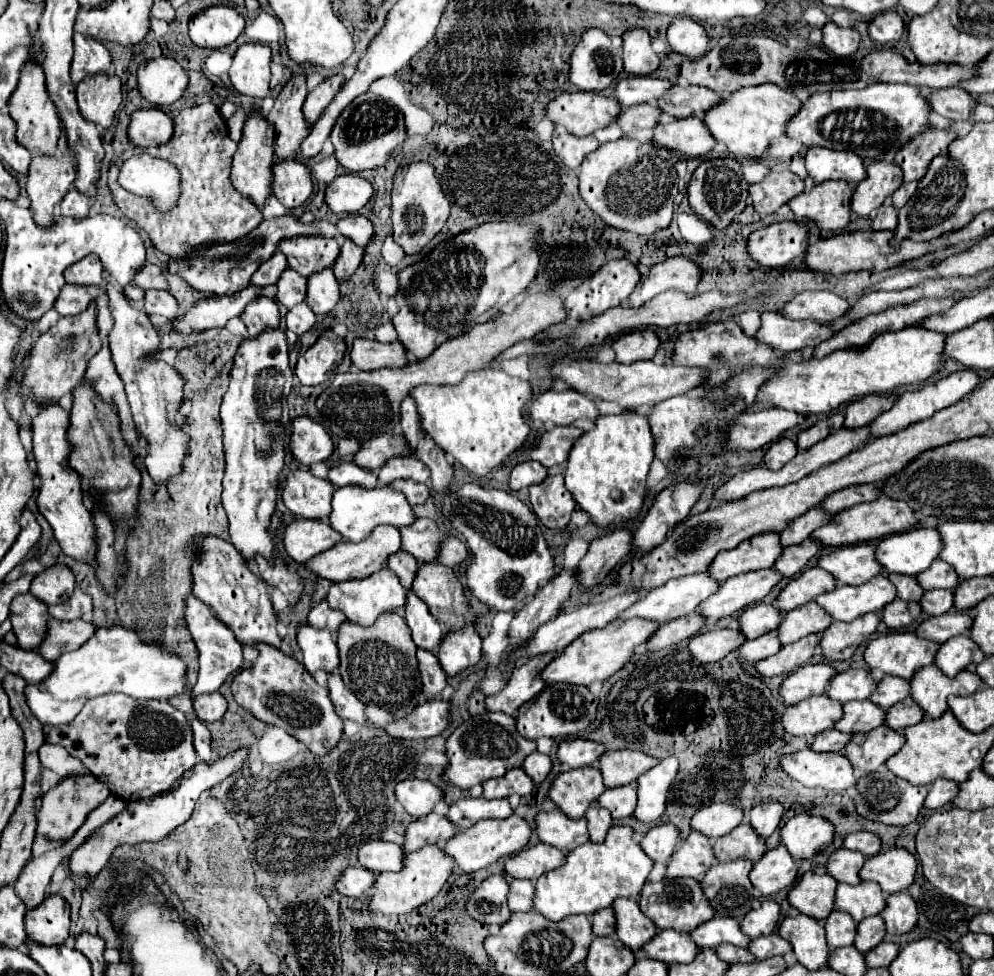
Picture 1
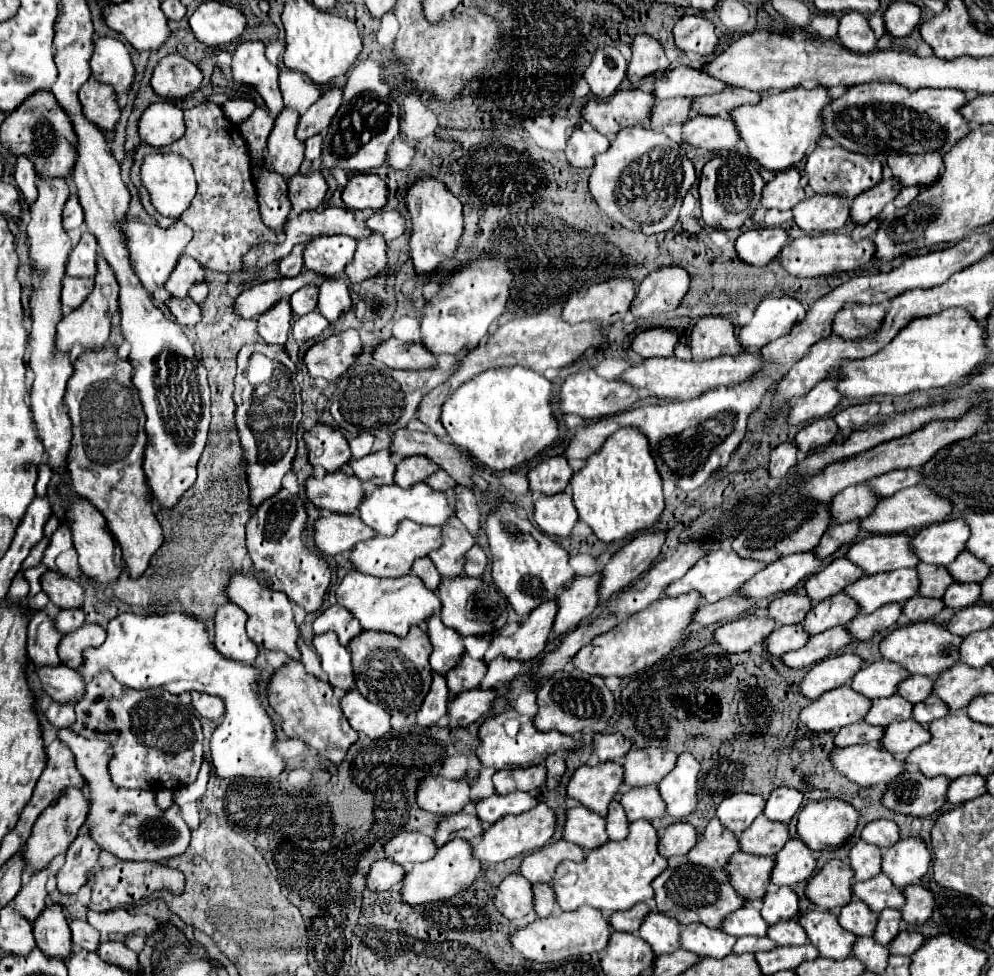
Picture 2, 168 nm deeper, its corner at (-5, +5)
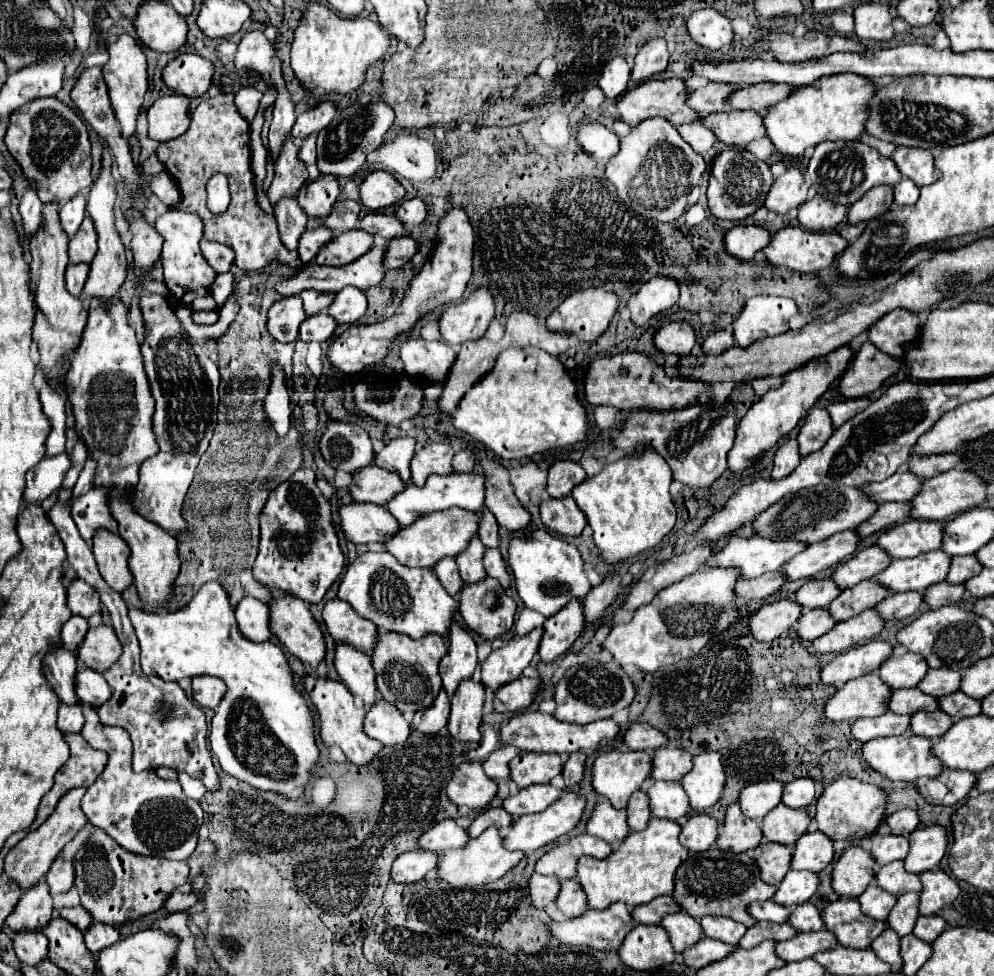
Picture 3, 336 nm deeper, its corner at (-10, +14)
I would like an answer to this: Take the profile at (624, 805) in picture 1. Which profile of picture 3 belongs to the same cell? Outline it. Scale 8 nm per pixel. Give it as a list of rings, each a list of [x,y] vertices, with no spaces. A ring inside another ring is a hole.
[[[656,781],[648,791],[652,813],[660,819],[672,819],[678,821],[684,815],[692,811],[690,799],[680,787],[680,783],[674,781]]]

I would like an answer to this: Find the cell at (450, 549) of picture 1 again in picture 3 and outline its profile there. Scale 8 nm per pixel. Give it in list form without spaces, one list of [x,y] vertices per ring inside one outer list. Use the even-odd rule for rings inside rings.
[[[486,549],[484,553],[484,567],[488,571],[488,575],[492,575],[494,579],[498,579],[498,583],[508,591],[510,589],[510,573],[508,567],[500,555],[498,549]]]

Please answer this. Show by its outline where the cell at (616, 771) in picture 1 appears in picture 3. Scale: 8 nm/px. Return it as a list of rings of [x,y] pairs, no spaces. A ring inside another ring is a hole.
[[[666,745],[664,749],[656,749],[652,763],[652,779],[680,781],[692,769],[692,755],[674,745]]]

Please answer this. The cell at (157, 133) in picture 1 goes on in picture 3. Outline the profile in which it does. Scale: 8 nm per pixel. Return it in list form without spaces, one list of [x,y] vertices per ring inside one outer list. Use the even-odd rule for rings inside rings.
[[[166,95],[148,109],[148,137],[160,143],[180,137],[190,125],[190,99]]]

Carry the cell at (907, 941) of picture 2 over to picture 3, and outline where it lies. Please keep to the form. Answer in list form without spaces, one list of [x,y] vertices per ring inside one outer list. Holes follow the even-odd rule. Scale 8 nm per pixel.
[[[930,915],[930,917],[918,917],[914,933],[916,937],[932,943],[944,929],[946,929],[946,921],[940,915]]]

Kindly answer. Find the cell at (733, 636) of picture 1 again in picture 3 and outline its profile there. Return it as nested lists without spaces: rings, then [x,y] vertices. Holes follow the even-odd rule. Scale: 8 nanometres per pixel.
[[[782,599],[760,607],[756,615],[750,617],[748,625],[758,641],[774,641],[786,635],[802,615],[802,607],[796,601]]]

